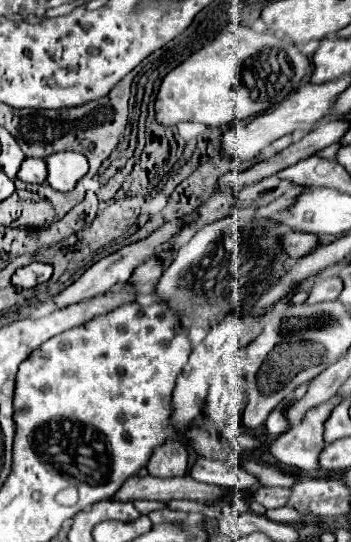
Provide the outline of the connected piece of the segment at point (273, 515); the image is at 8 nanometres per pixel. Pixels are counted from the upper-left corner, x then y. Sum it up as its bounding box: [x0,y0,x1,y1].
[265,507,301,523]

